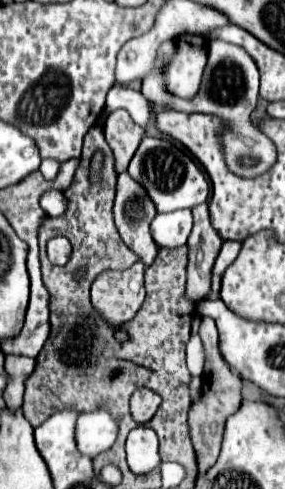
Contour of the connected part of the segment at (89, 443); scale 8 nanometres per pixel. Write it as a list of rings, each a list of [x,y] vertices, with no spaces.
[[[107,411],[81,413],[75,423],[75,443],[79,453],[95,457],[107,451],[117,439],[117,421]]]

